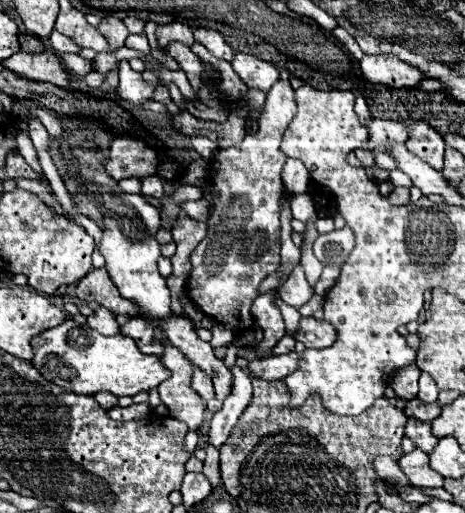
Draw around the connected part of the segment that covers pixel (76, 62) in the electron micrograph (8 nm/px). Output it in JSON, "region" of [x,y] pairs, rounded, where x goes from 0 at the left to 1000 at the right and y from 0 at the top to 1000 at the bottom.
{"region":[[[140,101],[140,105],[131,105],[131,117],[135,117],[135,125],[148,133],[153,144],[187,148],[191,140],[200,140],[196,117],[183,117],[183,113],[166,109],[166,105],[144,105],[144,101]]]}

